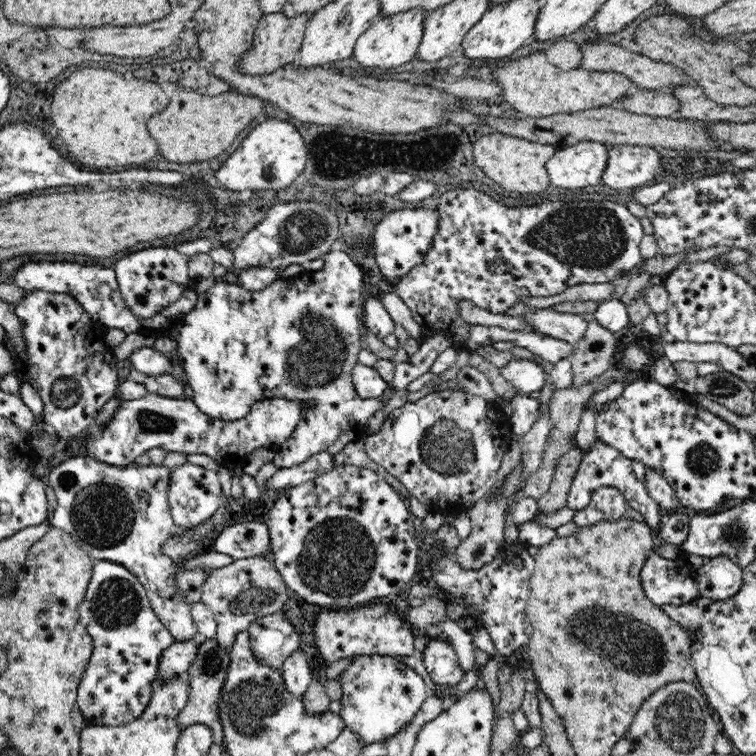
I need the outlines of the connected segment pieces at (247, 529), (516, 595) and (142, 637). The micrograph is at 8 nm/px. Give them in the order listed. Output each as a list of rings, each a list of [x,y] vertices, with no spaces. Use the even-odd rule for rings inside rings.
[[[242,522],[226,526],[218,534],[213,551],[233,559],[256,555],[271,555],[270,532],[260,522]]]
[[[442,524],[428,539],[430,544],[434,542],[434,546],[444,542],[450,553],[443,557],[437,553],[437,559],[432,563],[426,581],[441,591],[448,591],[448,595],[462,595],[470,603],[468,617],[476,619],[479,626],[486,628],[502,658],[526,645],[532,636],[532,623],[526,608],[530,594],[529,583],[535,568],[535,558],[528,554],[526,547],[520,543],[505,544],[490,564],[478,571],[466,571],[458,566],[455,558],[456,548],[461,541],[454,525]]]
[[[97,560],[94,561],[94,564],[93,576],[90,580],[90,585],[86,590],[84,604],[79,606],[80,627],[86,629],[86,632],[91,637],[92,652],[77,686],[76,705],[84,715],[86,724],[103,727],[116,727],[130,724],[131,722],[134,722],[134,720],[138,720],[139,716],[142,716],[142,712],[146,710],[146,706],[150,704],[152,698],[154,680],[158,678],[158,670],[160,670],[160,660],[164,657],[165,651],[171,645],[174,645],[177,640],[175,640],[174,635],[170,634],[170,629],[166,628],[166,625],[164,625],[162,620],[158,618],[158,615],[156,615],[156,611],[154,611],[154,607],[150,602],[148,591],[146,591],[146,588],[138,581],[138,578],[132,574],[132,572],[129,572],[124,566],[122,566],[122,564],[116,564],[114,561],[110,560]]]

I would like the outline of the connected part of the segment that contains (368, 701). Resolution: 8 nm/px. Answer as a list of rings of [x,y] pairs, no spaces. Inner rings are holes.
[[[360,655],[340,675],[343,684],[340,715],[363,747],[384,742],[402,732],[416,718],[420,707],[430,695],[424,678],[414,669],[394,660],[392,656]]]

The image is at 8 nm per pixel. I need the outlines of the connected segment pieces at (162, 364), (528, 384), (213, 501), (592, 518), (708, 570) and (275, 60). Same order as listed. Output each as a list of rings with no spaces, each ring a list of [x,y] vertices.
[[[142,347],[131,355],[132,367],[147,376],[174,375],[182,379],[175,360],[168,359],[154,348]]]
[[[514,358],[500,372],[514,386],[515,390],[525,394],[542,389],[546,380],[543,368],[537,362],[531,360],[517,360],[517,358]]]
[[[189,462],[172,468],[168,498],[175,531],[181,533],[203,524],[226,500],[218,472]]]
[[[611,486],[597,488],[592,494],[591,502],[580,515],[577,525],[584,527],[624,519],[628,506],[626,497],[617,488]]]
[[[720,555],[705,562],[696,576],[699,596],[714,601],[728,600],[742,589],[742,568],[732,559]]]
[[[282,11],[262,15],[253,33],[254,40],[252,40],[250,48],[242,54],[242,58],[237,62],[237,71],[248,76],[264,76],[264,74],[272,74],[286,64],[293,64],[300,52],[309,17],[308,14],[287,17]]]

